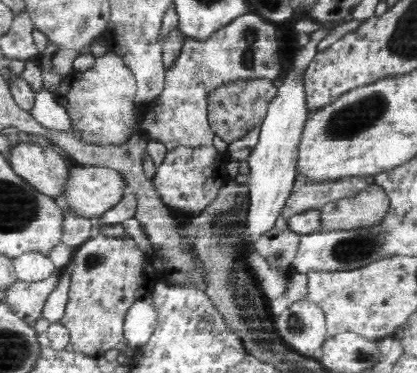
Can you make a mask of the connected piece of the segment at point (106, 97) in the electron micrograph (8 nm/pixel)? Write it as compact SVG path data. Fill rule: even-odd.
M112 47L101 57L96 57L92 67L82 72L70 72L63 76L61 84L54 91L58 105L66 109L72 122L71 131L81 137L85 143L110 147L110 145L124 145L132 136L140 134L140 115L142 108L136 104L137 85L135 77L129 67L112 53Z

